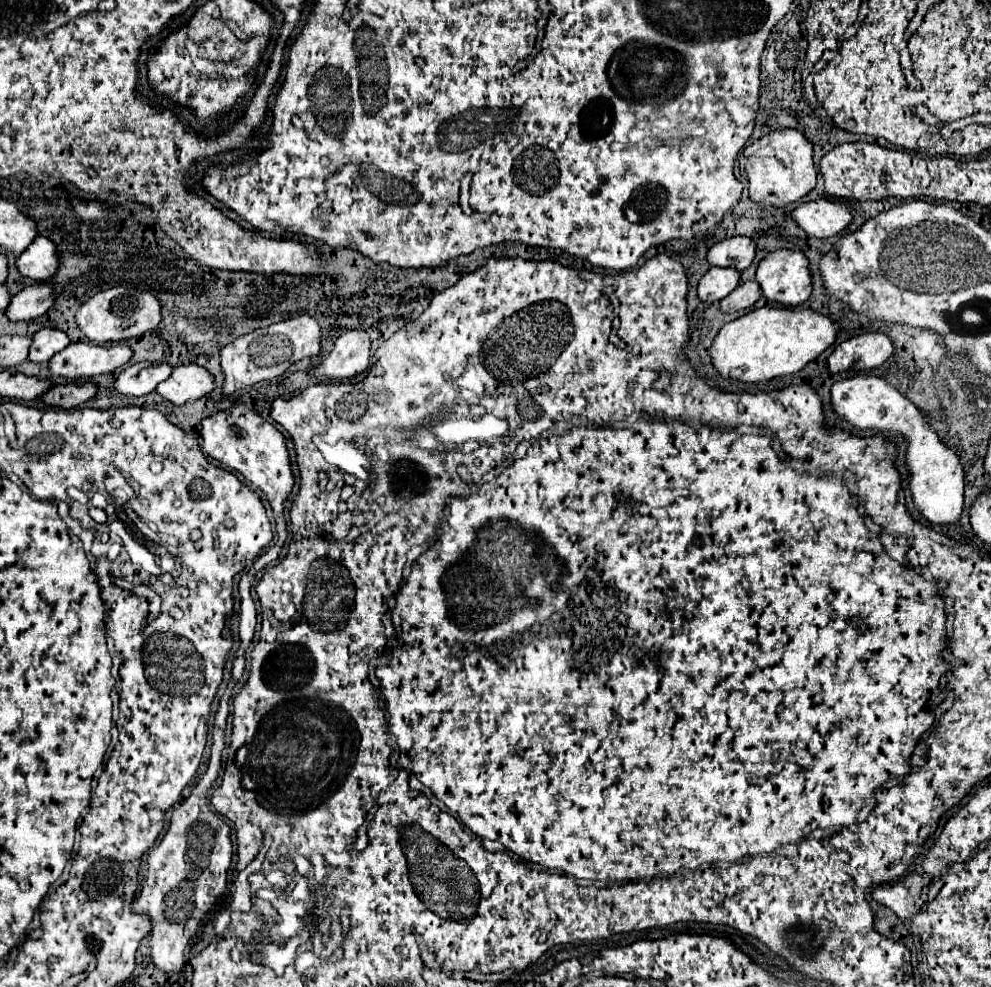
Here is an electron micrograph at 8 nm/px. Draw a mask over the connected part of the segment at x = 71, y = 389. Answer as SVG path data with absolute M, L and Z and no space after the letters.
M69 383L69 385L53 385L47 393L43 393L37 401L49 407L73 409L83 405L95 395L97 387L93 383Z

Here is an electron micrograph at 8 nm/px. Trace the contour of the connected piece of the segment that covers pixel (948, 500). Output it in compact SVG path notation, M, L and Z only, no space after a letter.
M853 375L831 387L831 407L839 419L863 431L881 431L901 435L907 441L905 465L909 471L909 489L921 517L931 525L957 523L963 513L963 467L957 455L947 449L937 433L927 427L925 415L881 377Z

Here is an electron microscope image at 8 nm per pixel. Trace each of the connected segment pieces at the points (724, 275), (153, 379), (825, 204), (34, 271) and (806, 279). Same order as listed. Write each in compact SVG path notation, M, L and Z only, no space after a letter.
M711 267L701 277L699 287L697 287L697 295L703 303L717 303L739 285L739 277L741 277L741 273L737 273L731 267L727 267L727 269Z
M137 363L127 367L115 381L115 389L123 395L141 397L165 381L171 375L171 367L163 363Z
M817 199L801 203L791 213L793 221L807 233L819 239L841 233L851 223L851 213L829 199Z
M37 235L37 239L17 257L17 269L23 277L33 281L49 279L57 269L55 243L43 235Z
M777 249L769 253L759 265L755 281L767 301L797 307L811 295L809 261L799 251Z

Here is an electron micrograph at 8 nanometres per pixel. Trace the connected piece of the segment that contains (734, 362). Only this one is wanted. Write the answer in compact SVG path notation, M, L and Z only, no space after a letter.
M761 307L741 315L739 319L721 327L709 349L711 363L721 377L731 377L731 371L743 369L737 377L743 383L763 383L775 377L791 375L803 369L809 361L819 357L837 337L837 325L815 311L795 311Z

